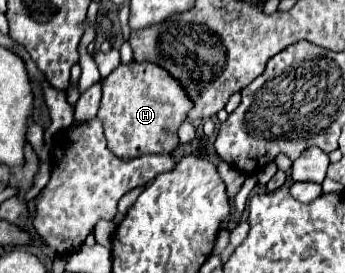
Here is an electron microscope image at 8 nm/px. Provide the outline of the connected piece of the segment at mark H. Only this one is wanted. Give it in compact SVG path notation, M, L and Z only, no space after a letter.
M148 62L120 64L102 80L102 102L98 120L104 126L108 148L124 160L140 154L170 154L178 144L178 128L192 110L188 94L164 68Z

